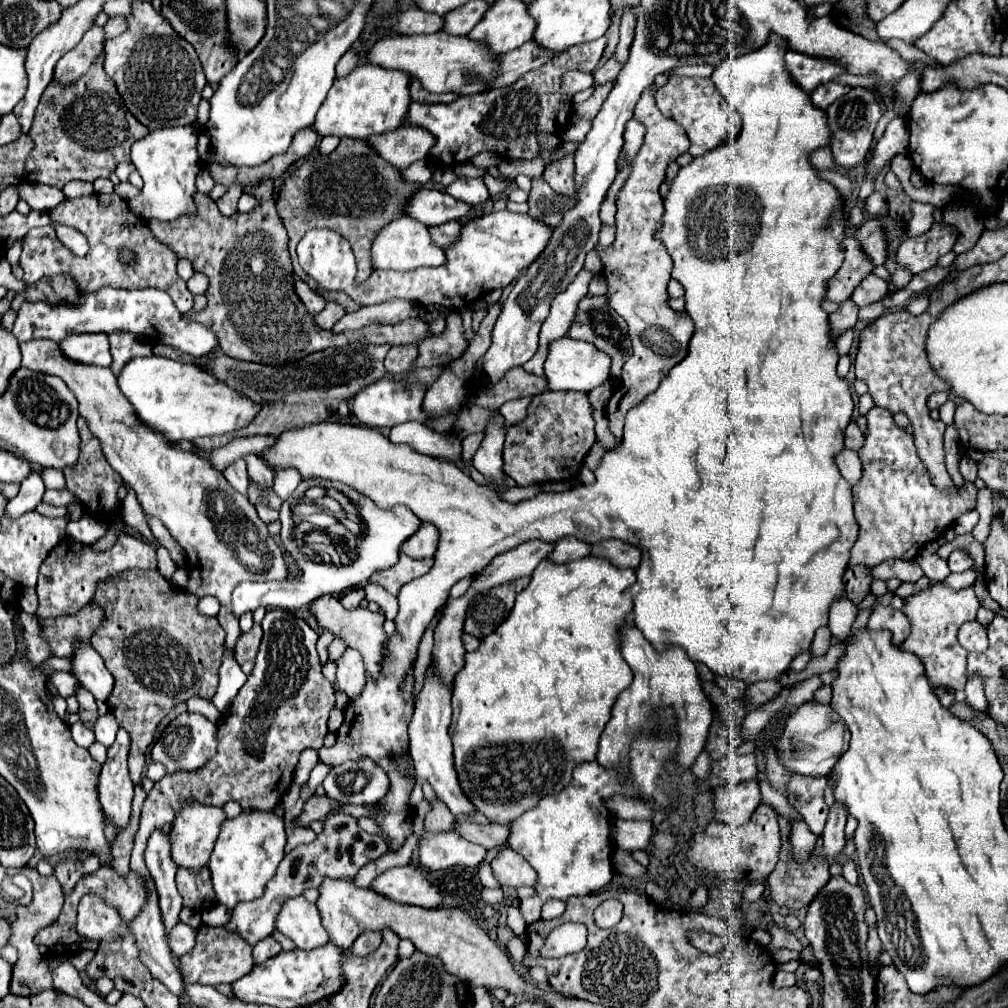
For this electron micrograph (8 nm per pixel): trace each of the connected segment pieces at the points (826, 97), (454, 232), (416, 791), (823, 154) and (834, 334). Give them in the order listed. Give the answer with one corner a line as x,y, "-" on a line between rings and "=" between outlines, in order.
828,82
828,84
820,84
820,88
816,88
812,94
810,94
810,100
816,108
820,110
826,110
836,98
840,98
844,92
848,92
850,88
848,86
842,86
842,84
836,84
836,82
=
452,220
452,222
448,222
448,224
432,226
432,228
428,228
428,230
430,230
430,236
432,236
432,240
434,240
436,246
448,248
448,246
456,240
456,236
460,234
460,224
=
428,668
426,672
426,680
424,680
424,688
418,694
418,702
414,708
414,716
410,722
410,756
414,760
416,766
417,780
411,792
409,803
412,809
416,809
418,804
424,799
422,792
422,782
430,782
434,792
440,796
440,800
446,802
446,806
450,808
450,812
454,816
464,814
464,816
474,816
476,808
474,804
468,800
468,796
464,796
458,776
456,776
456,768
452,764
452,740
448,734
448,726
450,726
450,716
452,716
452,708
450,708
450,696
452,690
446,688
438,676
434,674
432,668
=
828,146
818,148
816,152
812,152
812,156
810,156
810,164
812,164
812,166
816,166
818,170
828,168
828,170
836,170
836,172
840,172
840,174
846,174
846,170
844,170
844,168
840,168
840,166
836,166
836,164
834,164
834,160
832,160
832,152
830,152
830,148
828,148
=
846,300
838,306
836,312
828,316
830,324
830,342
836,342
846,330
850,330
858,320
858,308
854,306
852,300

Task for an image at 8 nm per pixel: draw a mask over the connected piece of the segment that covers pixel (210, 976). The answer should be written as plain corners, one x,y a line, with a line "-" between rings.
202,924
196,932
196,948
192,948
188,956
180,956
180,972
188,984
232,984
238,978
246,976
252,970
252,966
252,946
242,936
228,932
226,928
212,928
206,924

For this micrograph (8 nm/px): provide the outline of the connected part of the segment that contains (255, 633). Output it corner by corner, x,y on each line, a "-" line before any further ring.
254,624
252,630
248,634
240,634
238,644
236,644
236,662
240,664
240,668
248,674
254,668
254,660
258,654
258,646
262,640
262,628
260,624

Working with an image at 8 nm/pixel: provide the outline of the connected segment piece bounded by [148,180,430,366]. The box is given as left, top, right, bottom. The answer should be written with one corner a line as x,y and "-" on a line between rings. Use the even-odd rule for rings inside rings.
272,180
260,186
248,188
248,194
264,198
264,202
248,214
222,216
216,202
200,192
194,192
196,214
178,216
172,222
148,220
152,234
168,244
180,258
188,258
196,272
208,276
210,286
206,290
208,306
198,314
186,314
188,320
196,320
214,330
220,348
226,356
244,362
258,362
268,366
284,366
292,360
352,342
366,344
416,344
430,336
428,324
420,318
408,318
394,326
366,326
360,332
324,332
308,316
304,304
294,294
294,274
288,254
286,228
276,212
272,200
-
176,246
176,248
174,248

